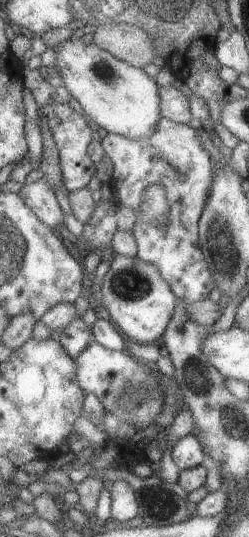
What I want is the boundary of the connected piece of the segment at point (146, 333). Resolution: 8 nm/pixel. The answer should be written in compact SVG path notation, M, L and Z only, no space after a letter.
M116 255L101 282L102 306L108 311L114 326L127 336L127 341L138 343L138 340L156 340L162 336L172 320L176 298L156 266L142 262L137 256Z

